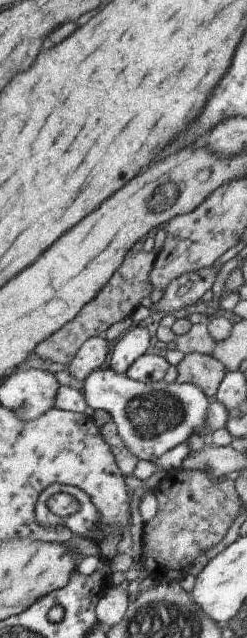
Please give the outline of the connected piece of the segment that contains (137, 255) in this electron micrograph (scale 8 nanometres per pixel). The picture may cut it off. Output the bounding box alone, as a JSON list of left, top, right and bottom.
[35,251,156,364]

